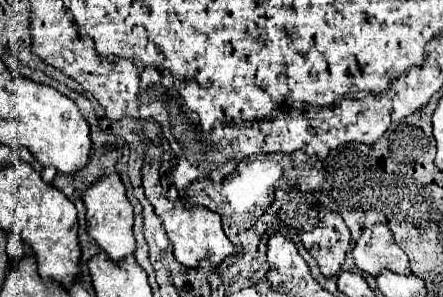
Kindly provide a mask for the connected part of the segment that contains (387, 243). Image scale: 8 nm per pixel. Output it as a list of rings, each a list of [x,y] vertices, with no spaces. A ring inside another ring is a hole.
[[[382,224],[362,232],[352,250],[352,258],[362,272],[374,278],[384,268],[398,274],[412,274],[408,256],[394,244],[394,238]]]

